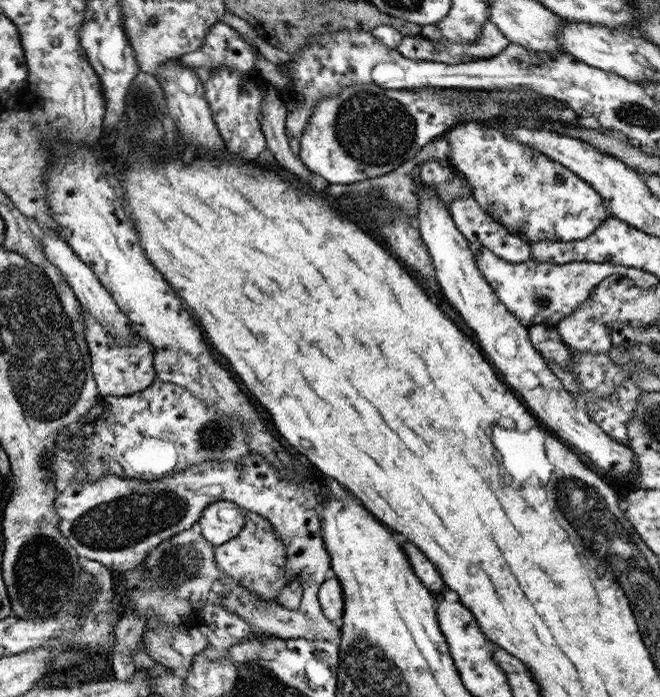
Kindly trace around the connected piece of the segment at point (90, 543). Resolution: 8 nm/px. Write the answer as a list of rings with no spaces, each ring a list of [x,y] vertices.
[[[248,454],[239,461],[206,461],[156,480],[122,478],[106,473],[98,482],[68,483],[55,499],[55,511],[60,517],[59,530],[63,531],[64,538],[78,551],[82,561],[89,559],[100,562],[115,574],[134,570],[145,560],[150,549],[163,540],[190,529],[198,522],[206,506],[212,502],[230,501],[244,512],[259,514],[273,526],[275,534],[285,546],[285,578],[289,578],[290,582],[300,583],[302,598],[298,610],[306,619],[310,619],[315,641],[324,640],[337,646],[336,638],[340,638],[340,631],[335,623],[339,622],[344,614],[343,588],[339,580],[330,574],[330,555],[321,533],[320,509],[316,508],[320,506],[316,498],[316,490],[320,490],[320,486],[310,482],[310,478],[302,476],[312,476],[312,468],[294,460],[291,470],[281,476],[275,466],[263,459],[262,454]]]

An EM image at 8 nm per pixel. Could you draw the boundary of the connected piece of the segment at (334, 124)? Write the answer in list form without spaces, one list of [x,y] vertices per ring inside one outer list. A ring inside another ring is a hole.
[[[353,84],[341,93],[317,102],[313,115],[300,135],[300,161],[330,184],[352,184],[369,178],[389,174],[406,161],[415,158],[424,145],[431,143],[437,136],[450,132],[454,126],[463,123],[463,112],[475,107],[479,100],[469,100],[463,94],[447,92],[442,87],[420,87],[412,90],[387,90],[377,84]]]

